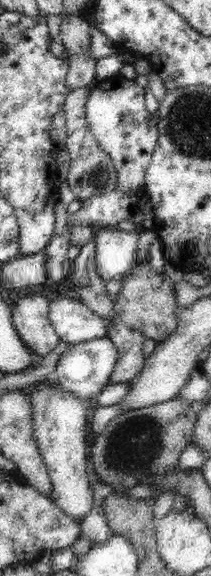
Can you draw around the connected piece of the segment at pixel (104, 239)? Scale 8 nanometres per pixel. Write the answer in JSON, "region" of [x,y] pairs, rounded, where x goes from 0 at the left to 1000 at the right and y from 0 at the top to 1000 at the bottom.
{"region":[[[536,396],[450,401],[455,458],[498,488],[573,486],[635,462],[659,406]]]}

